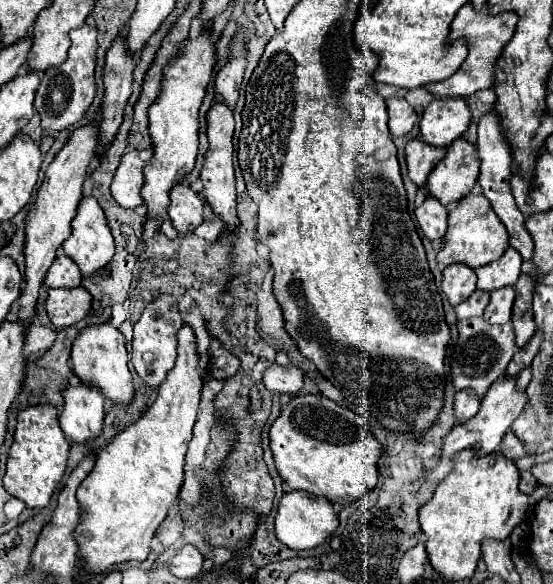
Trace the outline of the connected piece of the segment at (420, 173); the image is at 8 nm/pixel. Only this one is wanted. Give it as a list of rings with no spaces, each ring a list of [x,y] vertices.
[[[410,139],[406,143],[406,165],[408,165],[408,177],[418,185],[424,187],[430,171],[434,165],[444,157],[446,149],[432,147],[420,139]]]

